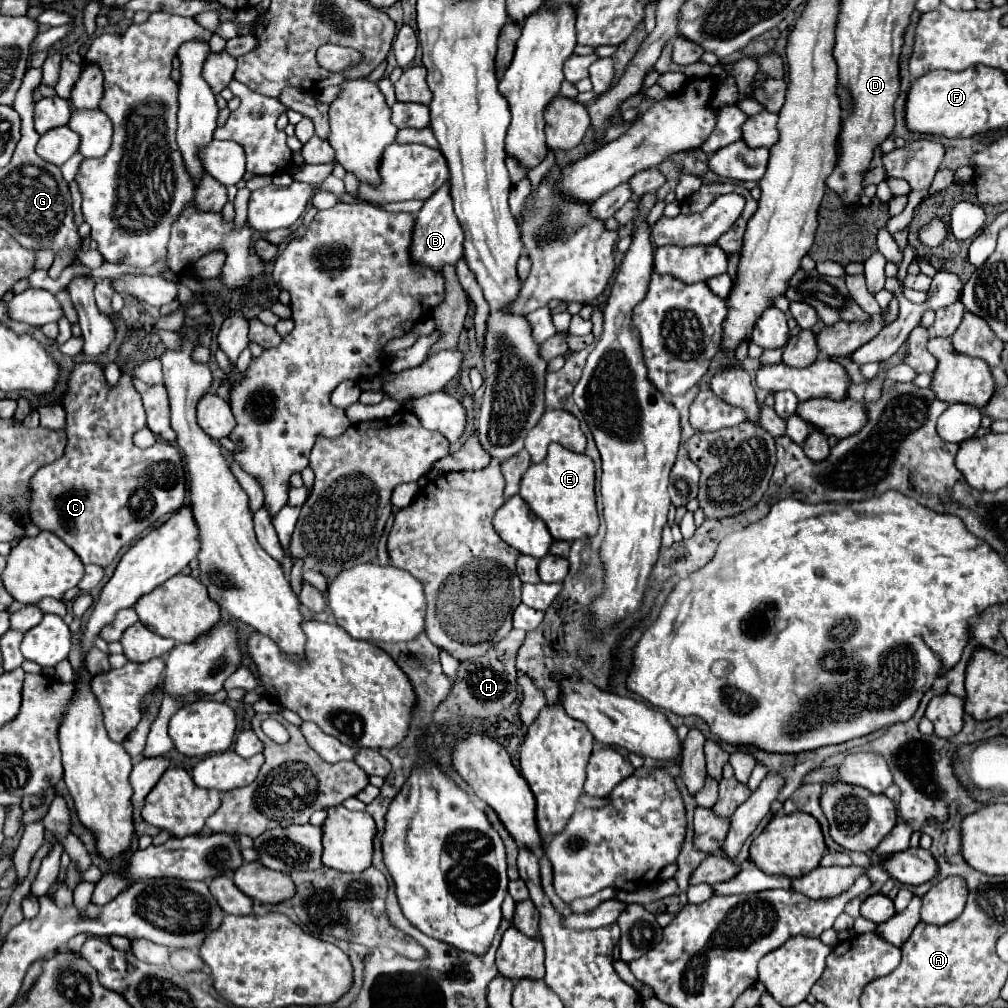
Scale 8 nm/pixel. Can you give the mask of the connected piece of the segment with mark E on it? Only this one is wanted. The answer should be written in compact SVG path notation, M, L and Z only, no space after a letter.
M552 443L542 463L532 465L520 481L520 497L540 517L550 535L560 541L576 541L598 533L598 511L594 495L594 461L588 455L578 455L562 445Z

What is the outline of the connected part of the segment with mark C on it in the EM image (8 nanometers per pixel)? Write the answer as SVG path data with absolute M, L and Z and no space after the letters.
M80 363L80 365L74 367L68 385L70 385L70 389L68 389L68 395L64 397L66 433L68 433L66 455L60 457L58 461L54 461L54 463L42 467L42 469L36 471L36 475L32 477L32 481L30 481L30 521L32 521L38 529L46 529L46 531L56 533L56 535L82 559L84 565L96 563L96 565L100 565L100 567L108 567L108 565L112 563L112 559L118 555L118 551L120 551L124 545L130 545L142 531L146 531L148 527L152 527L162 515L174 513L174 511L178 511L178 509L182 507L184 497L186 497L186 471L184 471L184 465L182 465L182 455L180 455L180 451L178 451L174 445L156 443L154 447L142 451L142 449L138 449L138 447L132 443L132 433L146 426L146 413L141 396L138 395L138 391L134 389L132 377L130 377L128 373L122 373L122 379L120 379L120 383L118 383L114 389L108 389L106 379L104 379L104 373L102 373L102 367L100 367L98 363Z

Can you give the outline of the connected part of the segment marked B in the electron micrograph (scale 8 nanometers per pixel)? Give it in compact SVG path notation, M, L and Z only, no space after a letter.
M446 183L424 203L422 211L416 217L414 231L412 231L410 259L420 267L440 273L444 265L456 265L456 261L462 257L462 241L464 241L464 233L460 231L460 223L452 211L452 199Z

